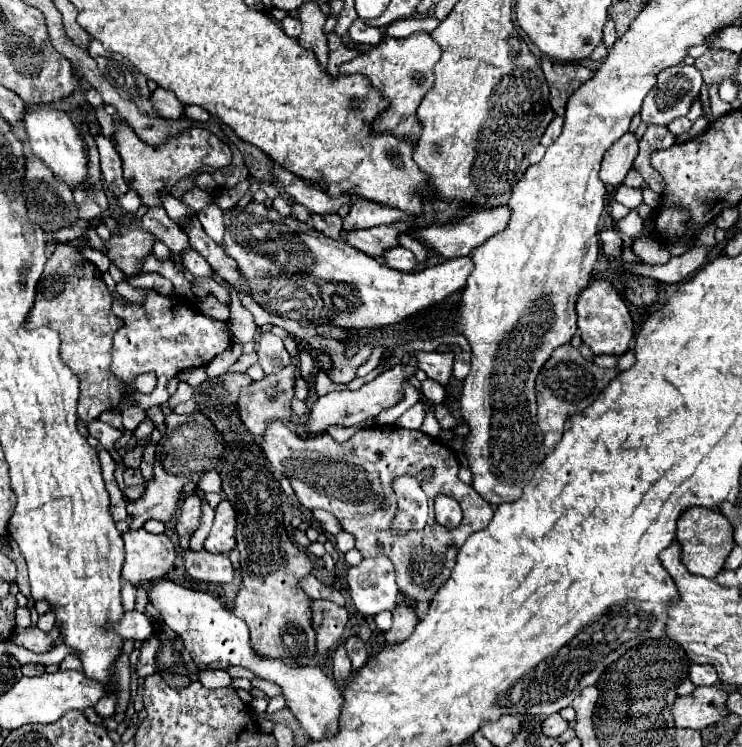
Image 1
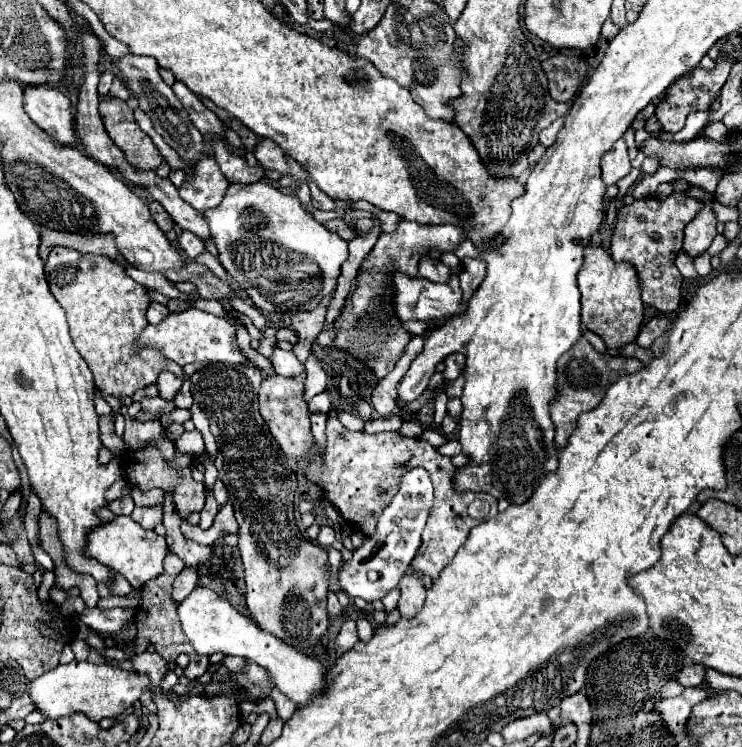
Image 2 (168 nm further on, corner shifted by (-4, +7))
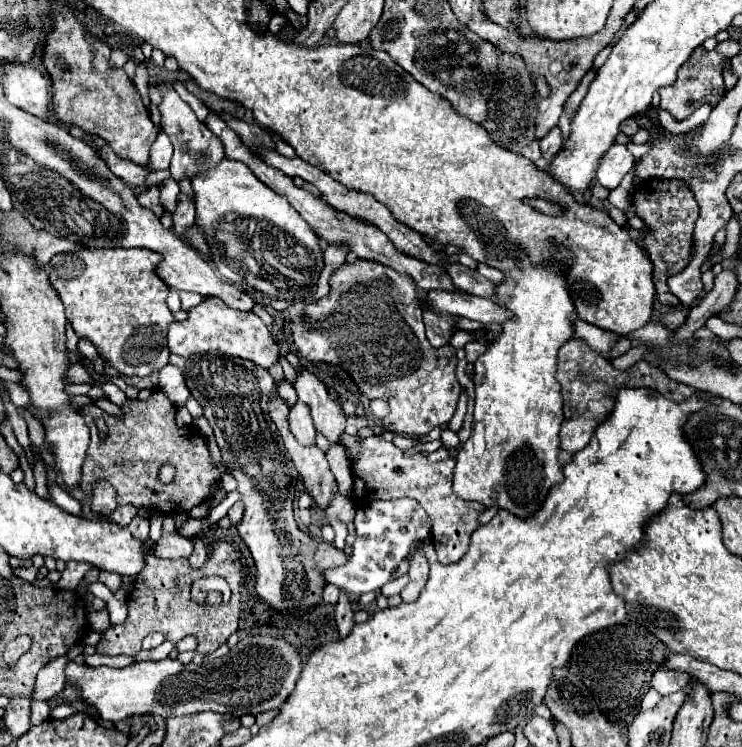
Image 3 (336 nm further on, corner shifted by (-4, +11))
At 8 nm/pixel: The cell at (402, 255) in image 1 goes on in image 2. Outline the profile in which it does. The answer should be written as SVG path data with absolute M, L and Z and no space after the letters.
M424 256L420 260L420 276L422 278L428 278L432 282L440 282L440 284L446 284L452 276L452 270L448 266L444 266L440 260L434 260L430 256Z

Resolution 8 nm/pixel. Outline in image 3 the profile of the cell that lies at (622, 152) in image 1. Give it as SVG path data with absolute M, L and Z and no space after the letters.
M614 144L606 152L604 160L600 162L600 172L598 172L596 180L604 188L612 190L612 188L616 188L622 182L622 178L628 174L628 170L634 164L636 164L636 158L630 154L630 150L624 144Z

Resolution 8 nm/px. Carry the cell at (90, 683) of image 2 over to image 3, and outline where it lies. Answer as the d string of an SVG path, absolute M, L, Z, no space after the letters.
M246 636L222 658L212 658L202 666L180 664L178 660L136 662L126 668L108 666L78 666L68 662L64 668L66 684L80 690L80 700L94 706L102 720L120 722L132 714L158 714L162 718L184 716L194 712L220 712L220 714L258 714L280 708L290 696L300 676L300 658L296 650L282 638L272 636Z

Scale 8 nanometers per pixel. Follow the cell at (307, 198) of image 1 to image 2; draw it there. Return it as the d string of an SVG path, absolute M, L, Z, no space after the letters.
M260 140L256 144L254 156L256 156L256 160L258 160L260 166L264 166L268 170L276 170L282 176L292 176L298 182L306 182L306 178L308 178L306 172L304 172L304 168L296 160L292 160L290 156L286 156L272 140Z

